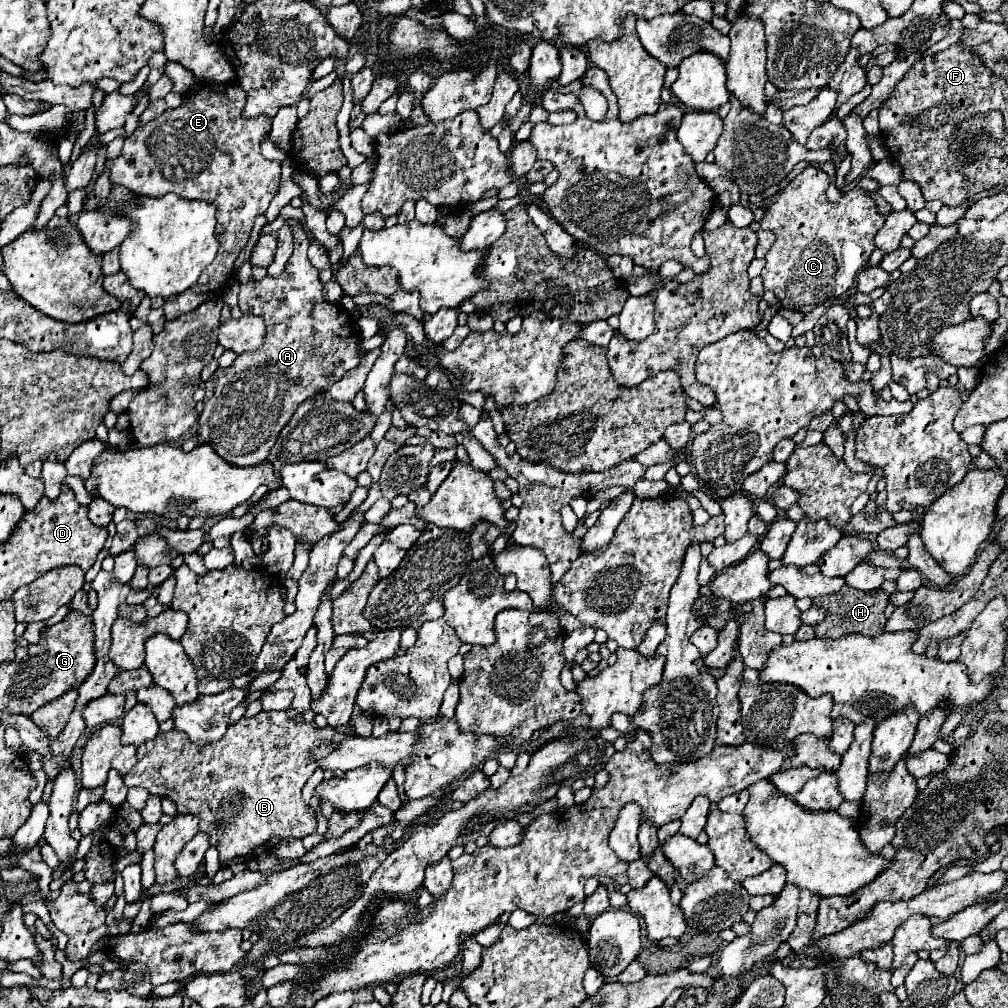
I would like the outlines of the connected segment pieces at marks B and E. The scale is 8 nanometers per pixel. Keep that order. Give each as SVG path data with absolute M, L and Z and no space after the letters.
M260 712L228 726L218 742L206 746L190 742L190 738L178 730L158 734L152 742L138 748L138 762L122 780L126 786L142 786L150 794L174 800L178 814L196 814L200 818L200 832L210 836L210 844L218 846L220 860L226 862L230 858L254 858L264 850L272 850L280 840L304 838L314 832L314 810L302 800L300 790L318 766L322 770L354 770L378 762L388 770L394 770L398 764L408 768L412 764L414 748L420 744L422 738L412 732L388 732L380 738L350 738L334 732L330 726L318 730L314 724L288 718L286 712Z
M200 80L182 96L178 108L168 108L160 118L128 136L122 154L110 168L110 180L124 184L134 194L154 198L178 194L180 198L204 200L218 208L216 238L220 250L212 266L200 274L200 282L192 286L190 294L184 292L164 302L166 320L174 320L180 314L192 312L208 298L220 296L218 292L230 282L228 276L232 274L238 252L250 238L254 218L266 212L280 184L280 162L266 160L260 154L260 144L270 134L272 118L264 118L264 114L246 118L244 104L246 94L242 88L238 90L234 82L216 84Z

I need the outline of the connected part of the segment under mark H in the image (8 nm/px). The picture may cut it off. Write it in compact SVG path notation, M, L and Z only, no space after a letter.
M842 586L836 594L818 596L814 598L814 604L822 606L826 610L824 622L816 626L816 638L840 638L846 634L864 634L864 636L878 636L884 632L884 610L888 606L888 594L884 590L872 590L872 592L860 592L850 586Z

